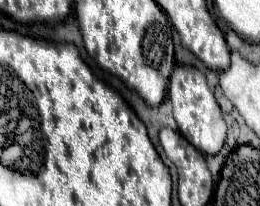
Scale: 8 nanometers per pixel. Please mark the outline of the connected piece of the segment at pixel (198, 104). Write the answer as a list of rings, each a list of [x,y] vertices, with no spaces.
[[[175,65],[167,93],[169,93],[169,101],[173,103],[173,117],[179,125],[179,133],[183,133],[183,137],[187,137],[187,141],[191,141],[191,145],[195,145],[201,153],[205,155],[217,153],[223,147],[223,137],[227,135],[227,127],[223,121],[221,107],[217,105],[205,75],[197,67]]]

